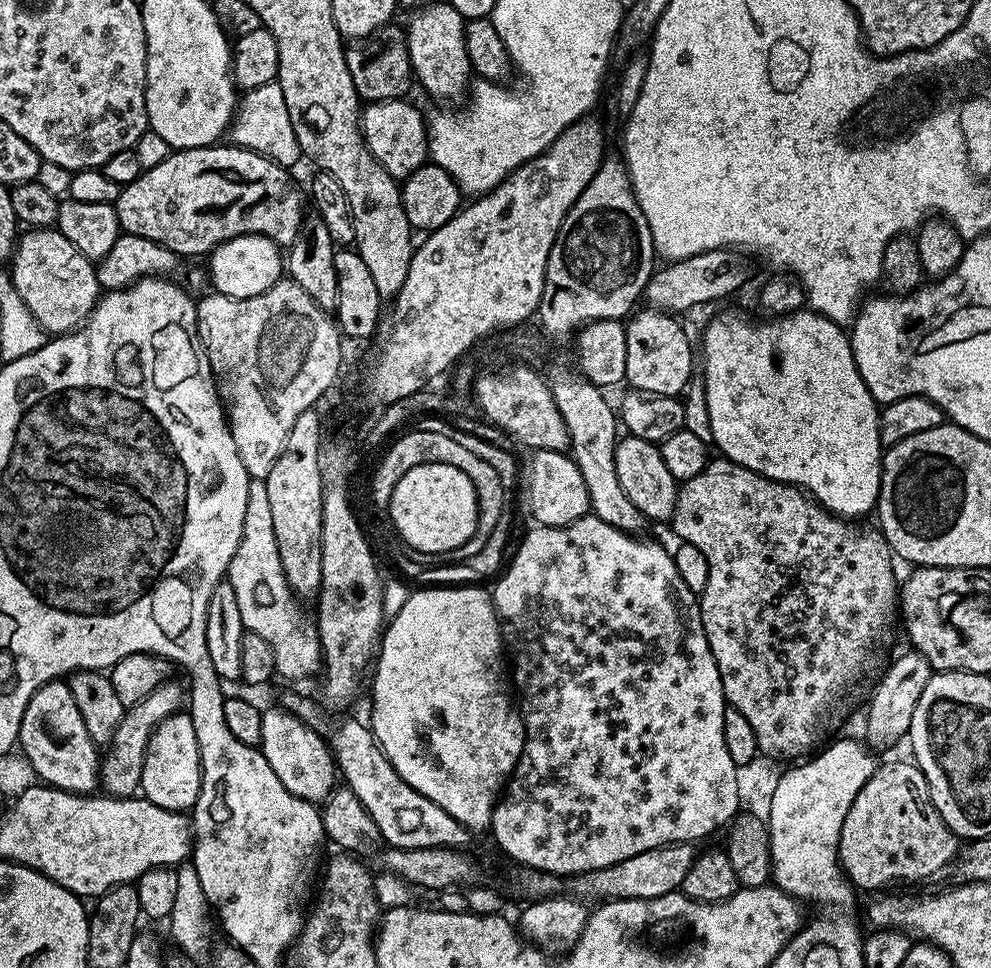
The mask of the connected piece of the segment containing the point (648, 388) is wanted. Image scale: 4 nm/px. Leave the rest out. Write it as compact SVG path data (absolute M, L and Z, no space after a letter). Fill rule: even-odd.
M637 311L626 324L627 383L635 391L647 392L650 396L679 397L692 376L692 344L675 315L643 311Z

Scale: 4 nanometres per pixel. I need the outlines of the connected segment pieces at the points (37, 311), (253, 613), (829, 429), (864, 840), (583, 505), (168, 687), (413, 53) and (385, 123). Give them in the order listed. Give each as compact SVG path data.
M55 227L33 228L25 233L17 239L10 261L14 290L18 290L26 310L34 314L45 333L57 337L76 331L102 296L95 263L87 260L82 250L76 249Z
M249 479L246 518L242 522L242 539L226 573L226 582L234 586L238 598L238 610L242 613L245 629L270 642L274 650L276 671L288 680L300 680L321 671L322 649L316 625L304 620L297 597L286 582L282 570L282 558L278 558L278 542L274 542L274 522L270 519L270 502L266 498L266 486L262 480Z
M801 310L799 312L789 312L787 314L777 315L772 318L769 324L755 324L752 320L747 320L744 316L739 316L736 312L724 312L721 316L716 316L708 324L708 329L704 332L704 404L708 407L708 428L712 431L711 443L721 448L723 455L727 459L732 460L738 466L746 466L750 470L754 470L758 474L762 474L771 480L781 480L783 484L794 484L797 488L809 493L813 500L816 500L823 508L834 513L835 516L845 518L864 518L868 511L877 507L880 498L880 465L882 463L882 445L880 442L880 425L882 423L882 412L878 407L876 400L870 394L870 390L866 386L866 382L862 382L862 374L856 365L856 359L852 353L852 341L849 333L845 331L839 324L835 324L830 318L820 315L818 312L811 310Z
M911 759L888 760L885 762L885 764L883 761L883 763L881 763L879 767L877 767L876 773L873 774L873 776L868 779L868 781L866 782L866 786L862 786L862 790L858 790L858 798L854 798L854 802L850 806L850 810L848 811L848 813L846 814L846 818L842 822L842 830L840 831L840 850L838 853L838 859L840 861L840 867L843 868L844 870L845 876L847 876L848 879L852 881L853 889L861 890L860 888L865 888L866 891L872 892L875 890L875 888L884 888L887 886L887 884L896 884L899 882L899 880L928 880L931 878L931 876L938 875L939 872L942 871L943 868L946 867L948 863L949 863L948 864L949 867L949 865L951 865L953 861L957 859L958 853L961 851L961 848L962 848L961 841L950 830L950 826L946 826L946 822L942 822L942 814L938 814L938 810L934 806L934 802L932 801L931 798L931 786L928 785L927 778L925 774L922 772L922 770L920 769L920 767L916 765L915 762L913 762Z
M533 451L528 465L522 468L522 484L524 480L524 500L528 503L528 512L533 516L535 523L540 526L566 526L578 518L589 515L588 491L586 482L582 482L582 474L578 470L571 455L562 452Z
M173 682L159 684L149 696L144 696L142 702L131 705L125 711L122 722L114 734L112 743L107 749L108 757L103 757L100 765L100 784L103 791L110 796L132 798L140 792L140 779L142 778L142 766L146 758L146 746L150 742L152 732L160 725L160 722L181 711L186 700L186 692Z
M446 2L425 3L423 8L415 9L409 16L412 17L406 23L406 39L415 83L421 84L436 100L456 100L460 95L463 97L469 91L474 76L472 63L466 54L466 17L458 14L458 10Z
M407 99L373 100L363 109L360 128L364 131L366 146L376 161L396 179L403 182L418 166L429 159L428 126L425 113L420 113Z

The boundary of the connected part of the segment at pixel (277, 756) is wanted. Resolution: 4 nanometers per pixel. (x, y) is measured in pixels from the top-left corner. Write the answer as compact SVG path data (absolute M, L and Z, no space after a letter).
M276 706L262 715L262 738L258 745L260 753L264 755L266 762L270 762L270 770L278 774L282 786L286 786L290 794L314 805L327 800L338 784L338 769L332 749L325 737L323 740L320 735L317 729L303 724L297 716L284 711L283 707Z

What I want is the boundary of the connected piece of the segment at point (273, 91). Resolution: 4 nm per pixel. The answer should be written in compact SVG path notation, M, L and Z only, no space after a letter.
M279 82L249 89L241 97L228 136L233 145L262 154L283 168L292 170L296 163L301 163L298 134L294 134L294 122L290 122L290 110L286 110L286 97Z

